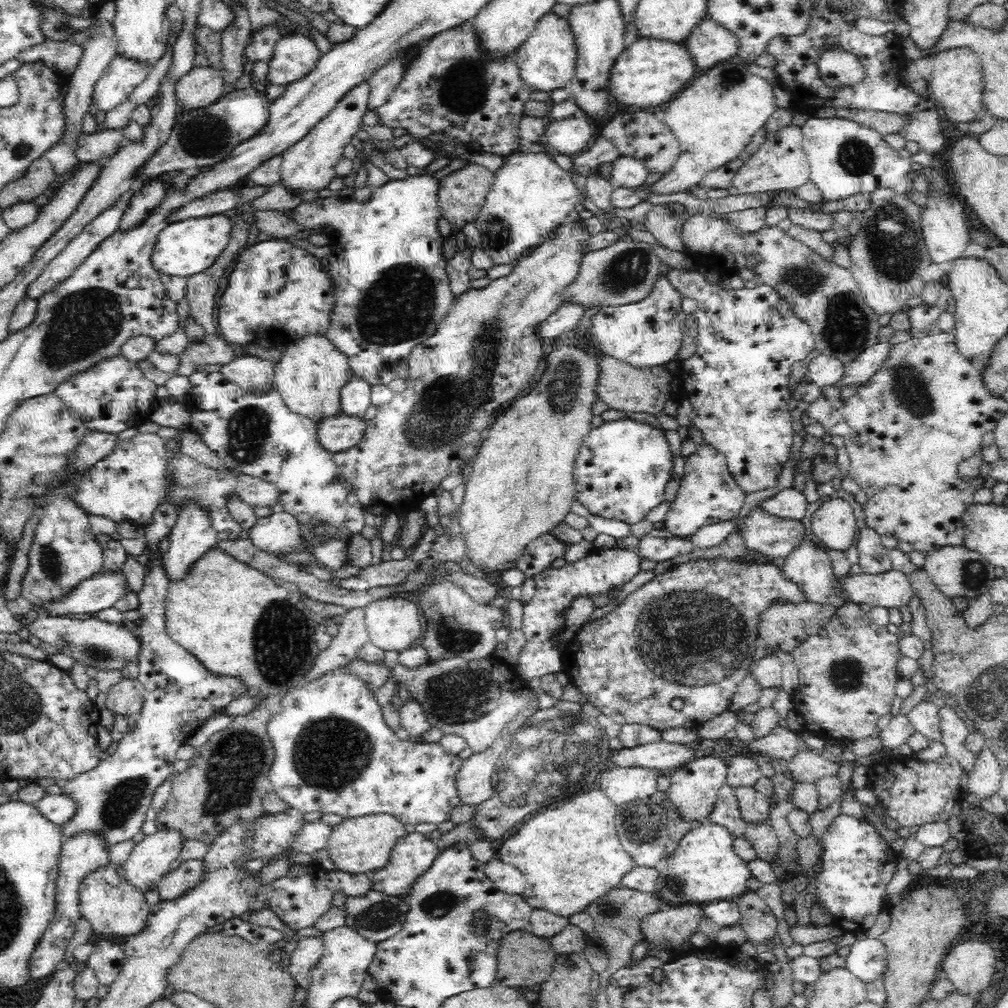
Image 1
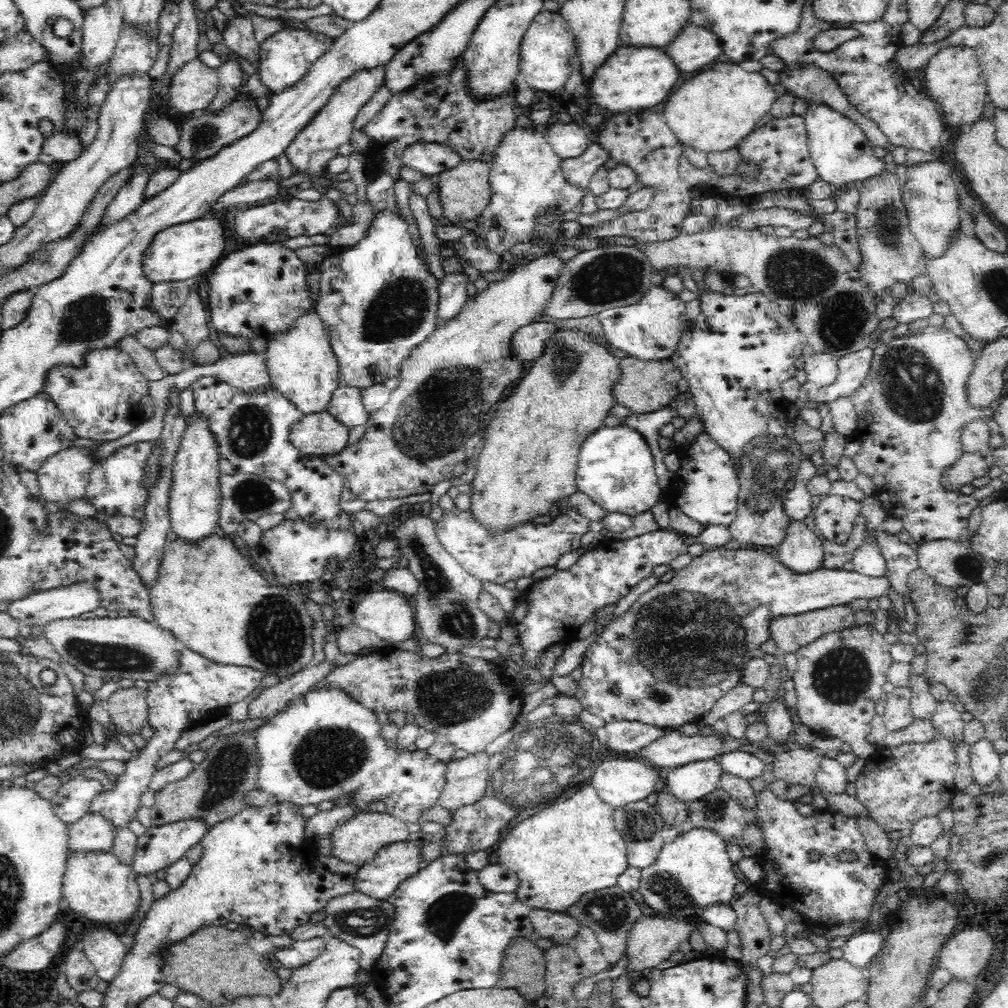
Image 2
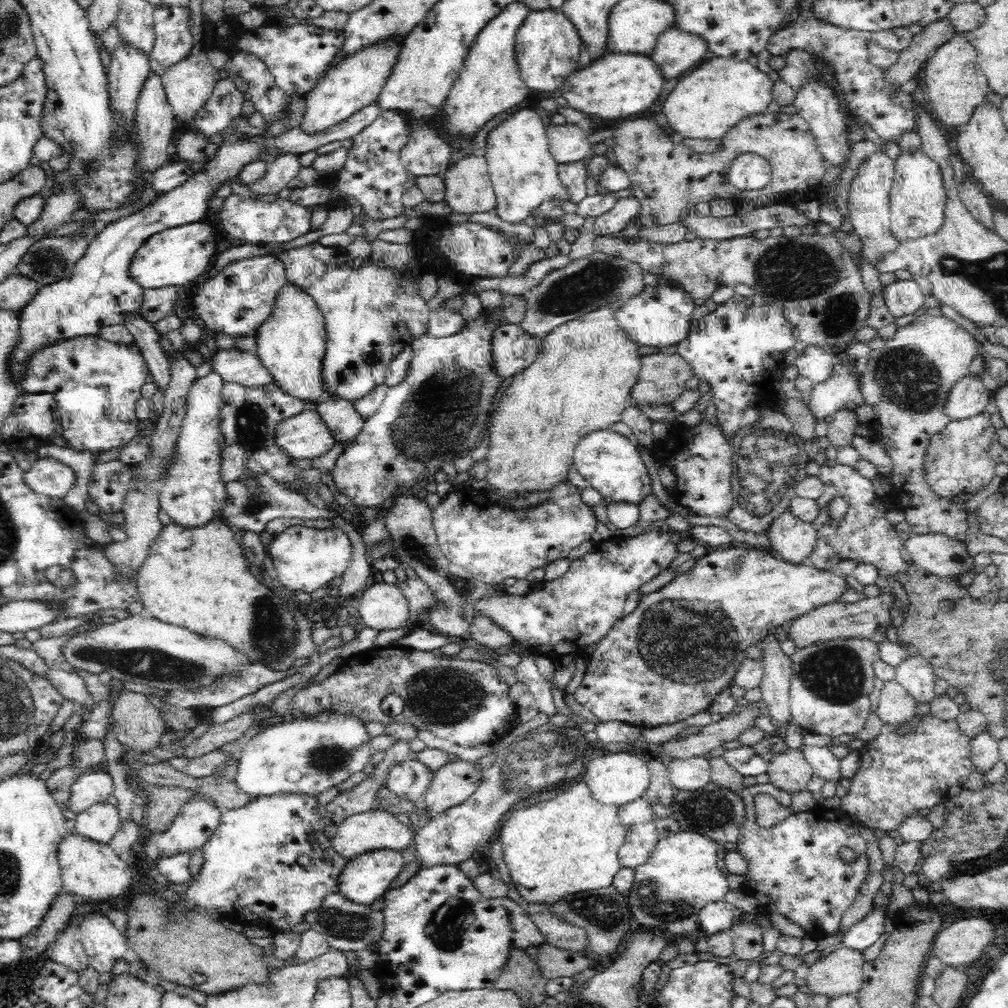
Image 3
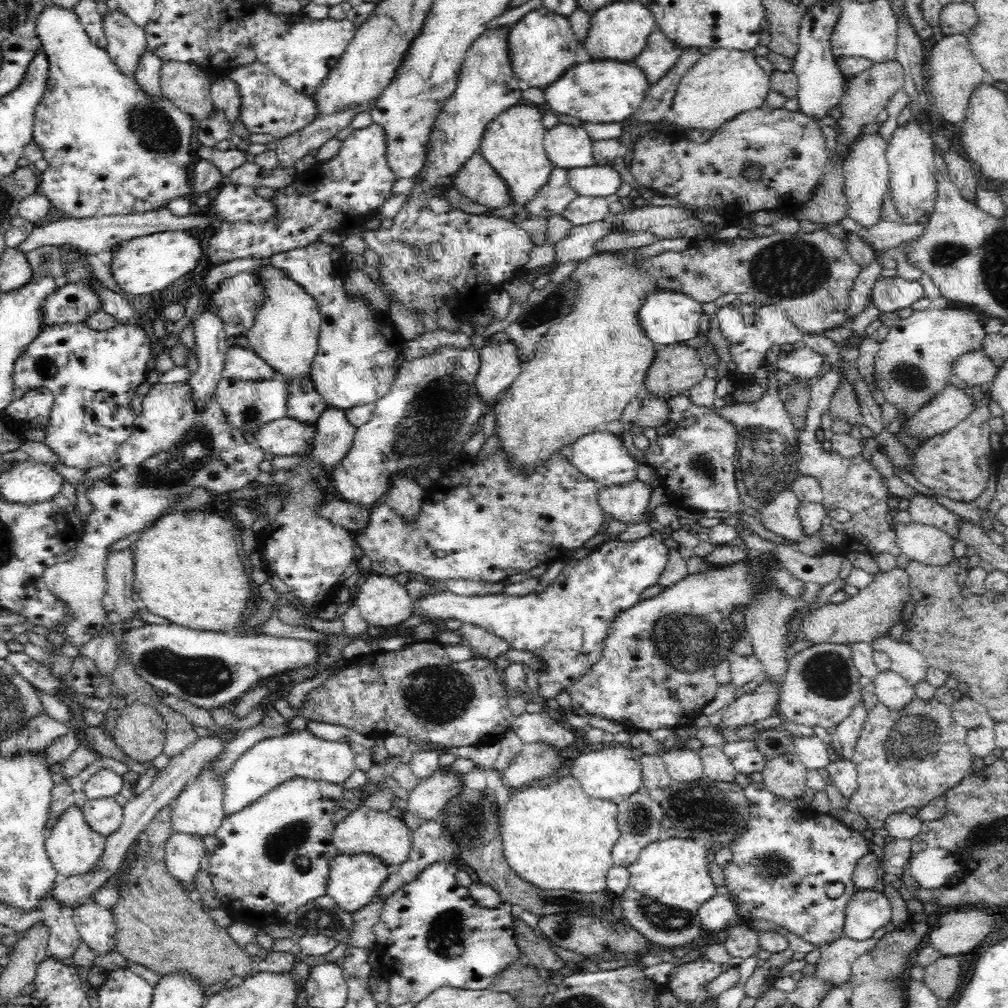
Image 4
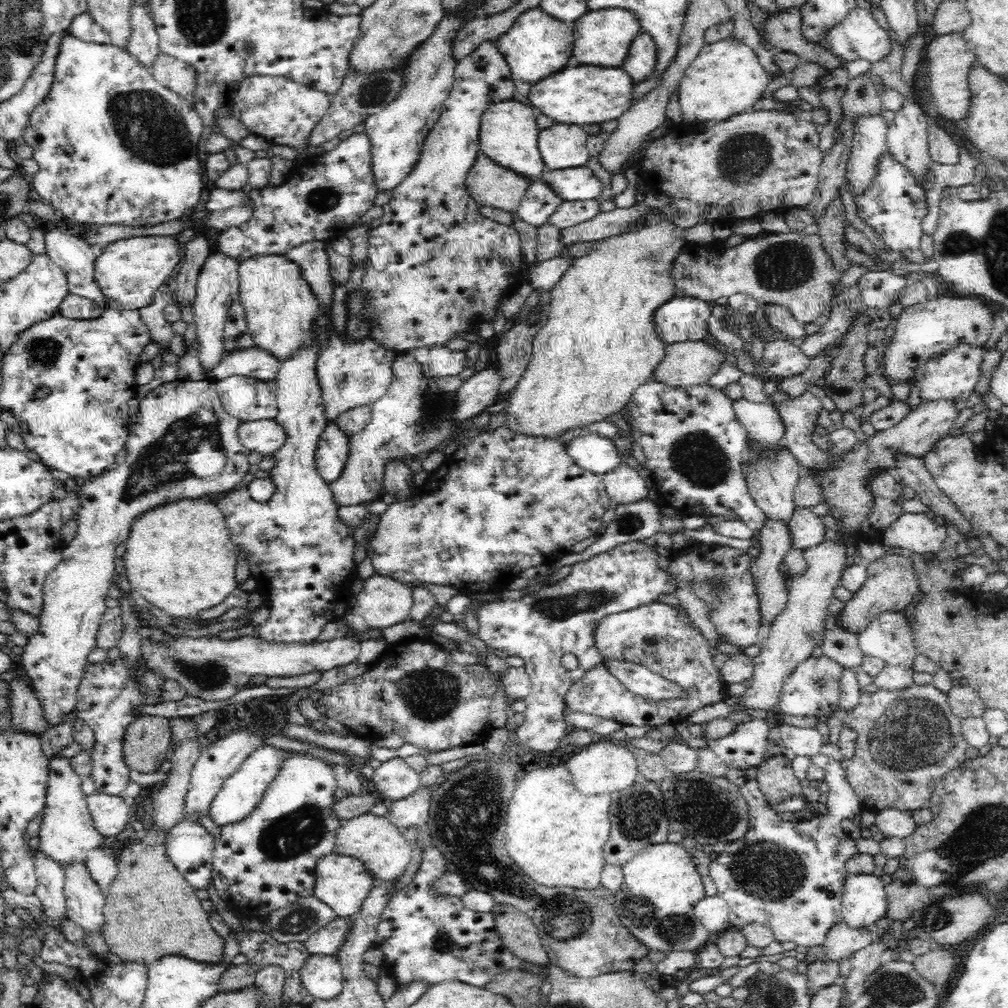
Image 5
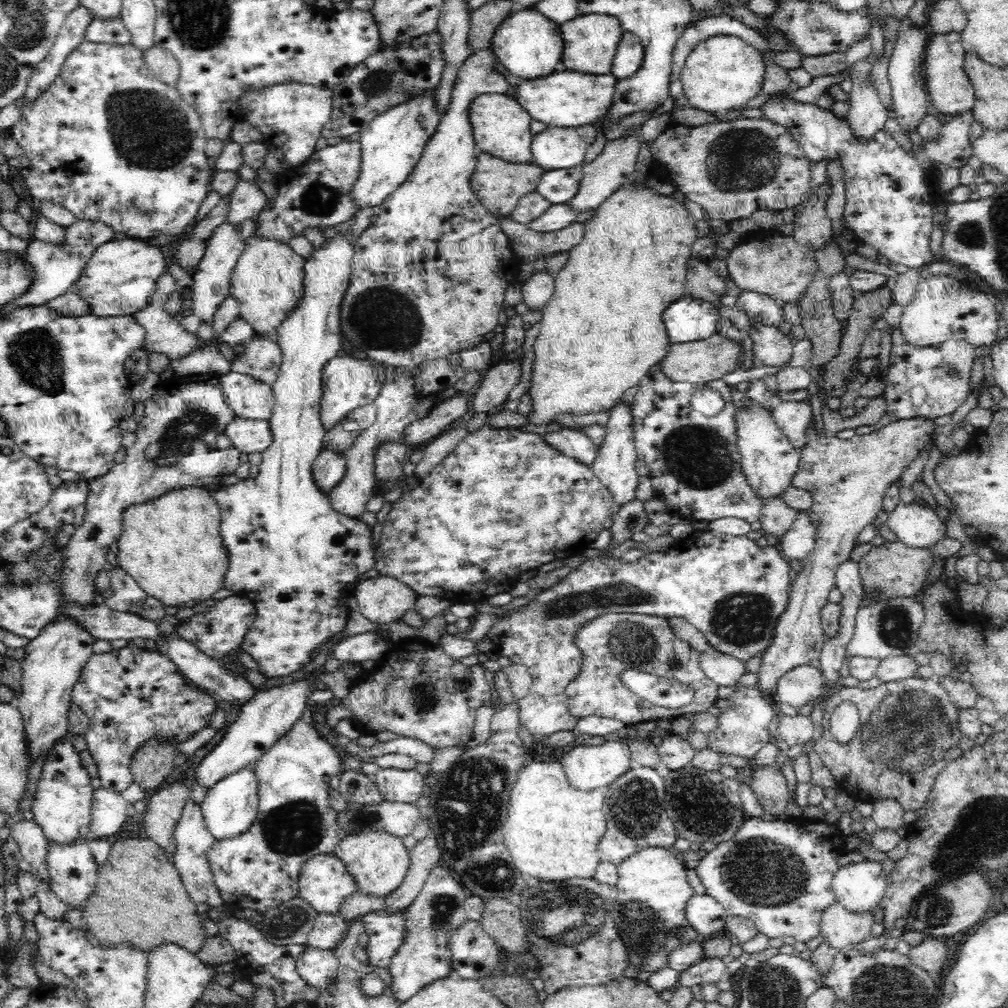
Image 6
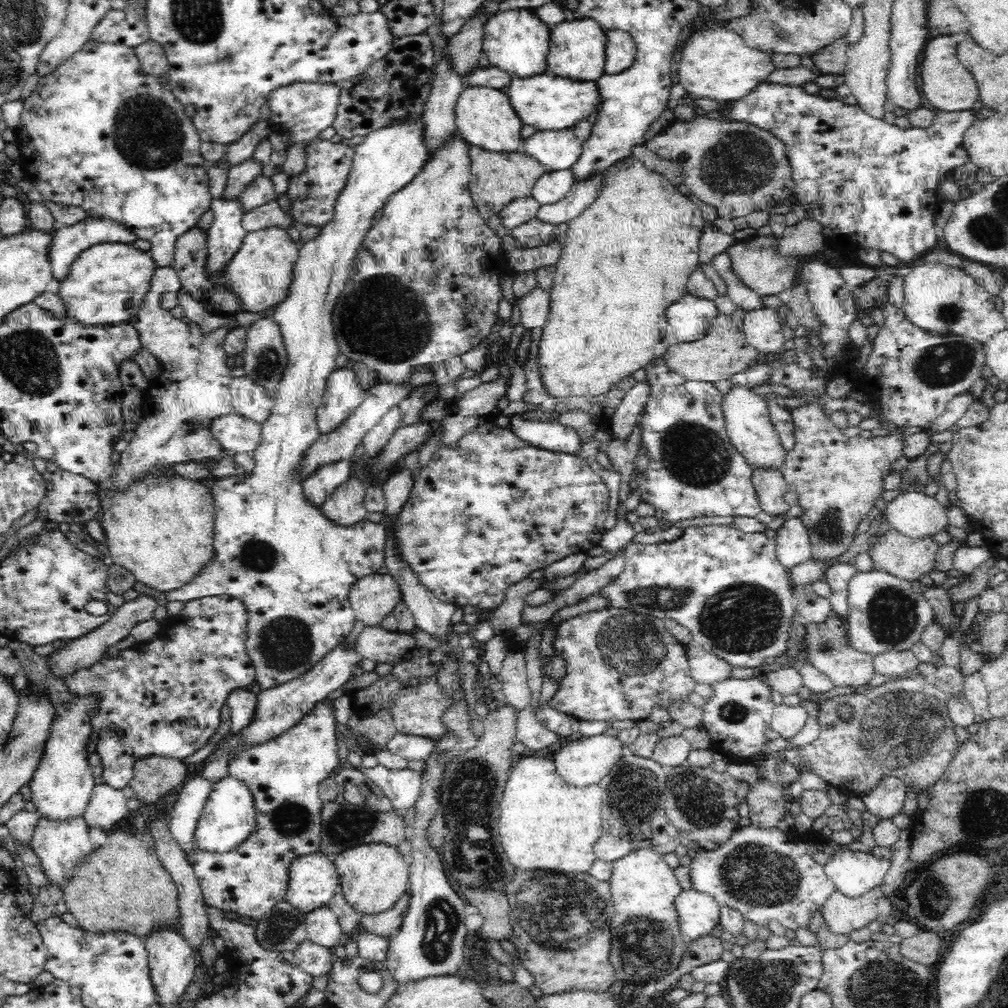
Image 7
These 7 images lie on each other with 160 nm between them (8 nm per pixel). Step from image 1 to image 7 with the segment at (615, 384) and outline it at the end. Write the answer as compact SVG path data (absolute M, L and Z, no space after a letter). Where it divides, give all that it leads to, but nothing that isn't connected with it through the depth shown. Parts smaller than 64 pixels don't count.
M718 314L709 322L708 330L702 338L669 346L663 359L672 372L681 374L685 379L714 383L729 379L733 374L756 364L758 354L759 352L748 344L742 329L732 322L732 317Z

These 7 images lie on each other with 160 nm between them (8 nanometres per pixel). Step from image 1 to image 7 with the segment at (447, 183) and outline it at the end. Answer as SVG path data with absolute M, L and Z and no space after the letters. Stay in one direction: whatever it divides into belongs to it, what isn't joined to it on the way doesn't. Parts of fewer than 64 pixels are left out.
M469 145L468 154L471 162L469 184L471 198L474 199L486 224L502 238L508 230L501 223L498 212L513 200L531 196L536 181L548 170L535 158L519 152L504 154Z

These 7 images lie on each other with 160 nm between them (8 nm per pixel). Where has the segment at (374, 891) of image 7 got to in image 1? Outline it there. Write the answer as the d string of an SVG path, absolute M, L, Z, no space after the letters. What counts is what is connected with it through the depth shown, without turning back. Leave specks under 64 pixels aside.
M391 814L344 819L342 823L333 826L325 849L335 864L335 870L348 874L374 873L388 864L392 848L408 834L404 825Z

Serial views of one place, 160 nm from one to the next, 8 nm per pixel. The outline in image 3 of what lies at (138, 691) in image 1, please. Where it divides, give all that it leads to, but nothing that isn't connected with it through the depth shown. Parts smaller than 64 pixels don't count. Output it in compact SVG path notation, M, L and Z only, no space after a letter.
M121 690L119 695L111 704L111 720L117 733L117 739L132 751L146 753L150 752L160 737L170 728L160 716L160 711L148 700L148 697L140 692Z

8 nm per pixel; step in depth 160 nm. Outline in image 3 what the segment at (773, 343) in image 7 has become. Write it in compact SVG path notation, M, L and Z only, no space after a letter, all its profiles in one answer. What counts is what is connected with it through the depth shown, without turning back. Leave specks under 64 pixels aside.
M808 346L804 352L798 354L795 366L799 374L815 383L822 383L832 374L836 357L819 346Z

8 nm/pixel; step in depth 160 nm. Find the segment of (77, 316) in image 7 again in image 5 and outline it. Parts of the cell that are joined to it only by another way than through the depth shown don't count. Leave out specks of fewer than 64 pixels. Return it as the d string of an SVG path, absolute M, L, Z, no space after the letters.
M140 235L122 238L106 245L94 260L94 279L98 281L102 294L112 300L116 308L141 309L154 300L155 292L162 284L170 282L182 256L182 245L175 237Z

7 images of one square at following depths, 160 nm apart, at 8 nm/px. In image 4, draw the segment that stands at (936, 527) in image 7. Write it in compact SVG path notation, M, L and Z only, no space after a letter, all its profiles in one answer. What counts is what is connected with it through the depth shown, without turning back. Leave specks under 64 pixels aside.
M900 524L894 527L897 546L901 553L910 560L927 564L928 566L946 566L955 559L950 538L942 530L934 526Z

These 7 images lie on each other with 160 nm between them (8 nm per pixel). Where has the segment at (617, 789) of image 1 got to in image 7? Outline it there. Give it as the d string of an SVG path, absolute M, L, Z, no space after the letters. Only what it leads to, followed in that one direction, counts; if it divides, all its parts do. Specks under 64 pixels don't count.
M604 735L579 738L575 741L570 741L565 746L560 748L560 751L551 754L558 773L564 778L564 782L584 788L590 784L598 784L612 768L616 766L616 762L622 758L622 754L626 752L625 746L618 741L617 737Z

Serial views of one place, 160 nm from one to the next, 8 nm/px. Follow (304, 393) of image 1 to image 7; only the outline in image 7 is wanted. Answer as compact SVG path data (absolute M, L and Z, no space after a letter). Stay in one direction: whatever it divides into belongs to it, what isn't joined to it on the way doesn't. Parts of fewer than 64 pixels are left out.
M280 227L260 229L244 236L242 246L224 270L224 276L231 282L231 291L239 298L242 310L253 313L266 312L274 309L288 296L301 245L289 237L287 229Z

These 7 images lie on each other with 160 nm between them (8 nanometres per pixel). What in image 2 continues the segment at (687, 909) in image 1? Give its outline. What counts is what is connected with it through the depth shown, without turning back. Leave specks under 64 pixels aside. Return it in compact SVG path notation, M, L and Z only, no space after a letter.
M646 916L636 921L630 929L627 939L628 966L626 966L626 971L644 970L644 968L658 966L660 962L677 952L682 942L689 941L692 930L690 923L670 918L664 920L657 916Z

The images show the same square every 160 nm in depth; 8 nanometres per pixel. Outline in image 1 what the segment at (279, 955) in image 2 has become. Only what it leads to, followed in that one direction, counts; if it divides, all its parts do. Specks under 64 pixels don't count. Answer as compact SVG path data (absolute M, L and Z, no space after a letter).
M302 937L298 947L291 953L288 972L295 978L297 984L308 990L310 988L310 970L316 966L316 962L322 958L323 938Z

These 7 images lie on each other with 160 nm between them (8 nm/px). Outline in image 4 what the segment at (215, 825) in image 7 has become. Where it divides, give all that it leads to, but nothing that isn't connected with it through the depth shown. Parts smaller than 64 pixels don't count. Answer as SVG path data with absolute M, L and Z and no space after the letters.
M294 729L262 739L244 751L244 754L241 754L234 762L234 766L222 777L224 813L228 816L241 811L276 786L280 786L282 782L288 782L292 778L342 784L356 770L354 763L356 756L357 754L350 747L350 742L345 738L339 741L327 741L306 730Z

